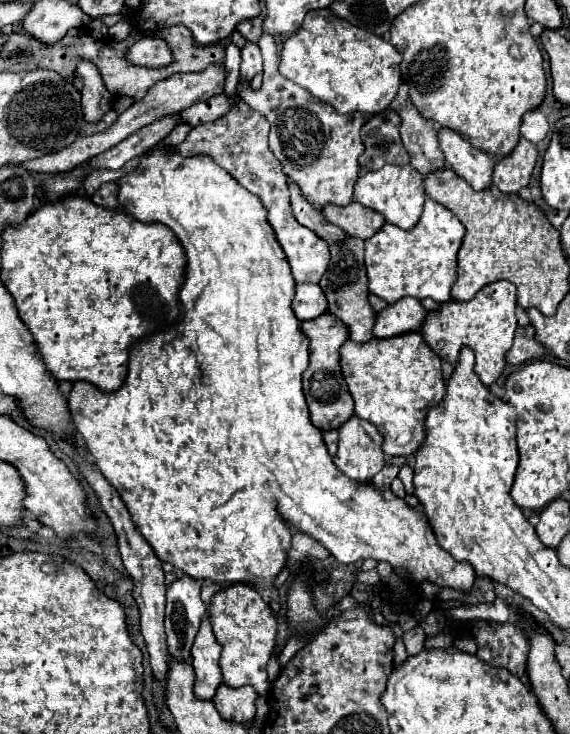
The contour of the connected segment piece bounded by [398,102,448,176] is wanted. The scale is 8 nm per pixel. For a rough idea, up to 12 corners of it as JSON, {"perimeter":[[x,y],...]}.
{"perimeter":[[410,102],[398,110],[410,164],[428,176],[448,168],[438,132]]}

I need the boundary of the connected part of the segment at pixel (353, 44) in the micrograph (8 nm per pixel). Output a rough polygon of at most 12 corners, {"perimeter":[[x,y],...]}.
{"perimeter":[[308,12],[280,74],[364,116],[390,106],[402,54]]}

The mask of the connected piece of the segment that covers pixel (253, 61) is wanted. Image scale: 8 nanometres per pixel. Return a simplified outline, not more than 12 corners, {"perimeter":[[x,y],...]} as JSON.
{"perimeter":[[246,42],[240,76],[250,80],[263,72],[258,44]]}

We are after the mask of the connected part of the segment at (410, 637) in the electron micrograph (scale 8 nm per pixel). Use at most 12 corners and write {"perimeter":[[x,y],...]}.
{"perimeter":[[420,626],[404,634],[408,656],[424,650],[424,630]]}

